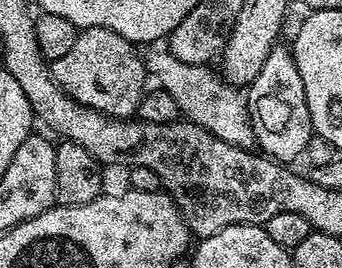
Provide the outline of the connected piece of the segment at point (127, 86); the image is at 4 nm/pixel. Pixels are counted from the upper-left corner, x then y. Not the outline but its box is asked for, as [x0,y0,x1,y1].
[51,27,145,119]

